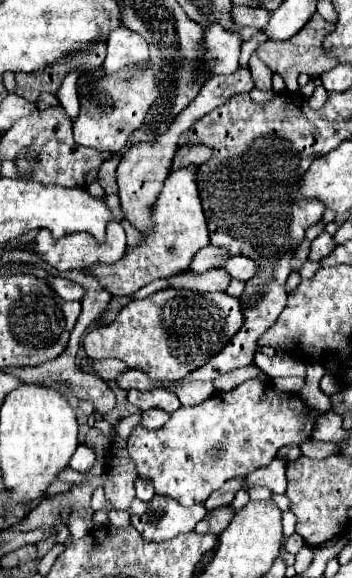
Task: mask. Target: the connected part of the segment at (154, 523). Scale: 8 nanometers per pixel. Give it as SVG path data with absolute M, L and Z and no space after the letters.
M154 495L142 517L132 517L132 525L146 541L166 541L178 533L188 533L206 515L204 503L184 507L166 495Z

